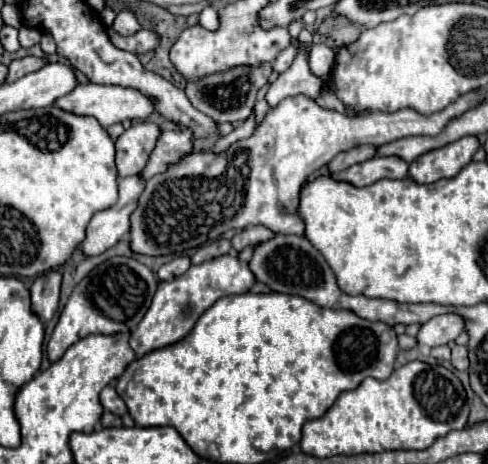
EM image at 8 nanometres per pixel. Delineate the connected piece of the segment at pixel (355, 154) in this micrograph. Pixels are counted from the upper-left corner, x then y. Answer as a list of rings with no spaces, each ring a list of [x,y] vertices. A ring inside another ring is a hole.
[[[358,146],[358,148],[352,148],[352,150],[346,150],[346,152],[340,152],[334,160],[330,160],[328,164],[328,170],[334,174],[334,172],[342,172],[358,162],[364,162],[368,158],[372,158],[376,152],[374,146]]]

